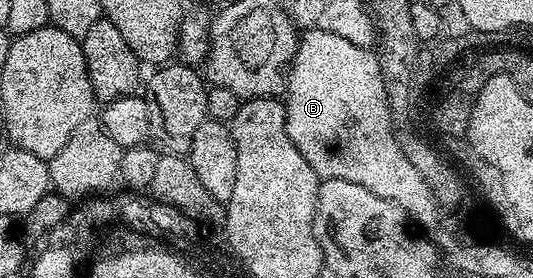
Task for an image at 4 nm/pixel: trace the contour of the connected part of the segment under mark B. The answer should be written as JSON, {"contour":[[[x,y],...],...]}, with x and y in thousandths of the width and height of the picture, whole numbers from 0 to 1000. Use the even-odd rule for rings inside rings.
{"contour":[[[578,108],[561,133],[555,201],[537,277],[537,453],[552,525],[582,583],[595,633],[614,640],[649,640],[687,669],[709,712],[739,719],[764,737],[765,716],[780,705],[788,662],[784,637],[764,604],[762,583],[735,554],[728,489],[728,360],[719,259],[707,191],[689,173],[664,165],[634,122],[612,108]]]}

